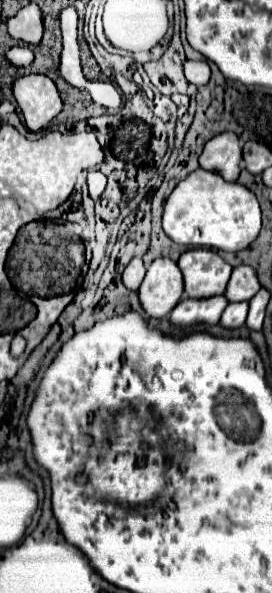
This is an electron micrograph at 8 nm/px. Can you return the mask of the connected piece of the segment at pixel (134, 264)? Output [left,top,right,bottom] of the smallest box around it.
[122,257,146,289]

